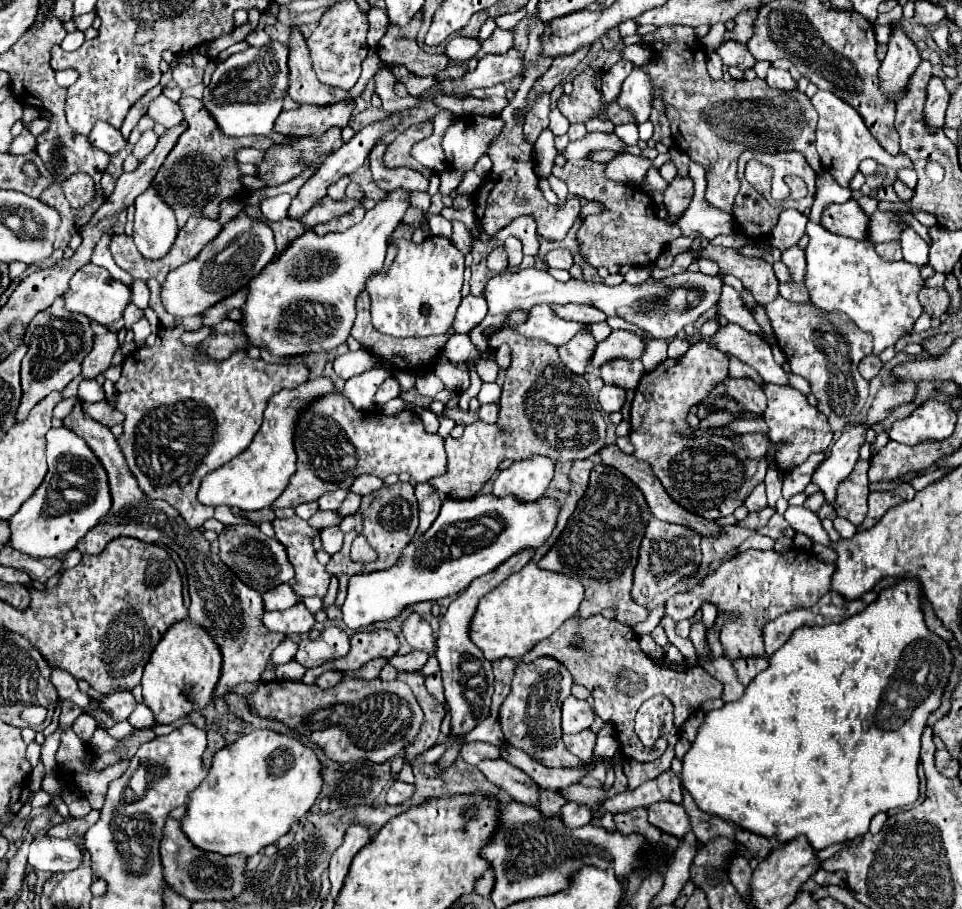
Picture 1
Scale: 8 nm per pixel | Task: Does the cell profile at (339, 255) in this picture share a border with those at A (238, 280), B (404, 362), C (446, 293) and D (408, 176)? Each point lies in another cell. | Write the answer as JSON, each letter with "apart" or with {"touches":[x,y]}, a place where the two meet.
{"A":{"touches":[260,270]},"B":{"touches":[355,310]},"C":{"touches":[370,279]},"D":{"touches":[399,187]}}

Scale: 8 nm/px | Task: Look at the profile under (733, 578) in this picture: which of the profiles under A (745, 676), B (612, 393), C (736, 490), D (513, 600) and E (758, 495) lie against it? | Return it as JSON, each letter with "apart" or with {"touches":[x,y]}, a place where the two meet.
{"A":{"touches":[748,656]},"B":"apart","C":"apart","D":"apart","E":"apart"}

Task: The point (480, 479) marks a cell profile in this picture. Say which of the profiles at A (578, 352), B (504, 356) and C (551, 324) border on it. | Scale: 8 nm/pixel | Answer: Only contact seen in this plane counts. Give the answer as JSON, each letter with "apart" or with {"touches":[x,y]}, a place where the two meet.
{"A":{"touches":[565,366]},"B":{"touches":[510,352]},"C":{"touches":[536,337]}}

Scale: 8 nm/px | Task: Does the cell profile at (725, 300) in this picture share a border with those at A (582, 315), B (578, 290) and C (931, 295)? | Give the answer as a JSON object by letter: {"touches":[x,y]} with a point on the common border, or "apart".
{"A":"apart","B":{"touches":[720,294]},"C":"apart"}

